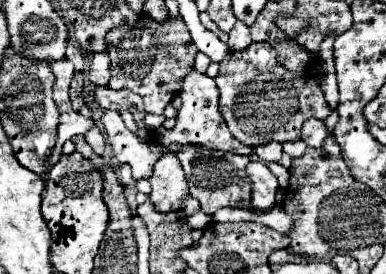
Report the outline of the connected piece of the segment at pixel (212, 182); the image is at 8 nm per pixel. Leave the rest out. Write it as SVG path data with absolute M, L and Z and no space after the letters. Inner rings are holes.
M183 144L177 150L177 158L181 160L181 166L185 170L187 182L189 182L189 194L201 202L201 210L211 216L217 208L233 206L237 208L241 200L251 200L251 184L245 174L245 166L249 162L249 156L237 156L233 152L223 152L199 144Z

